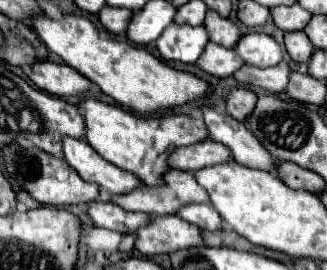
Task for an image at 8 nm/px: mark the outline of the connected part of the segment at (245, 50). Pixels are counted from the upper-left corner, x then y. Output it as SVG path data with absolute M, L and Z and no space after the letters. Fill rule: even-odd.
M247 33L237 41L233 49L247 65L271 67L281 61L279 43L265 33Z

